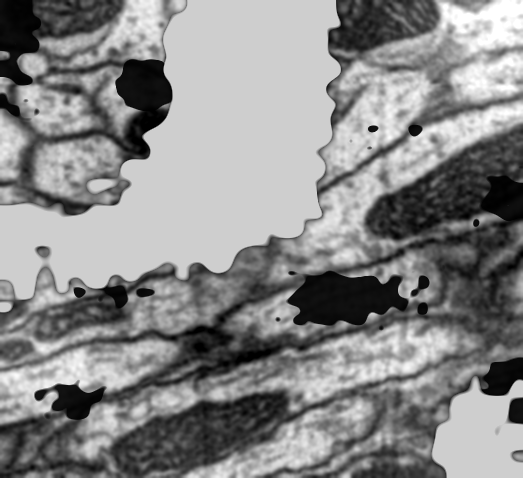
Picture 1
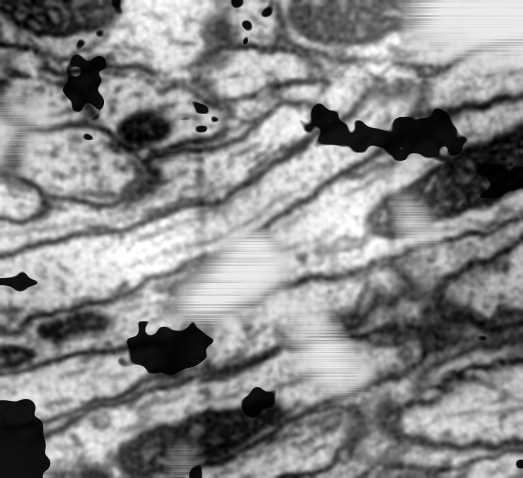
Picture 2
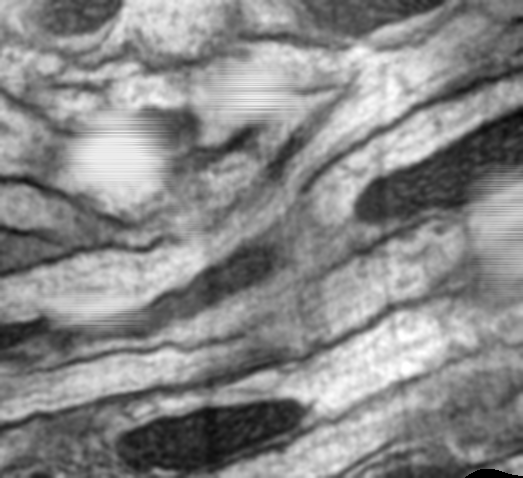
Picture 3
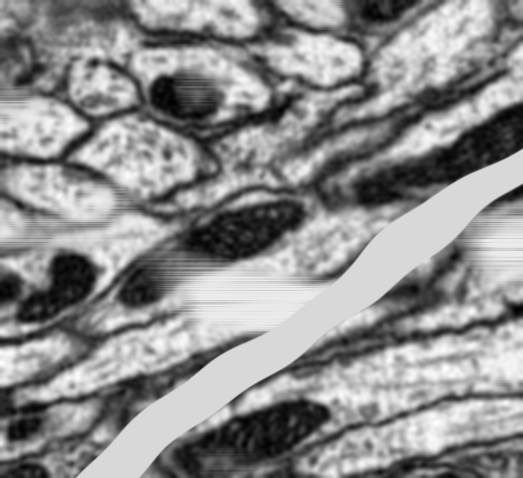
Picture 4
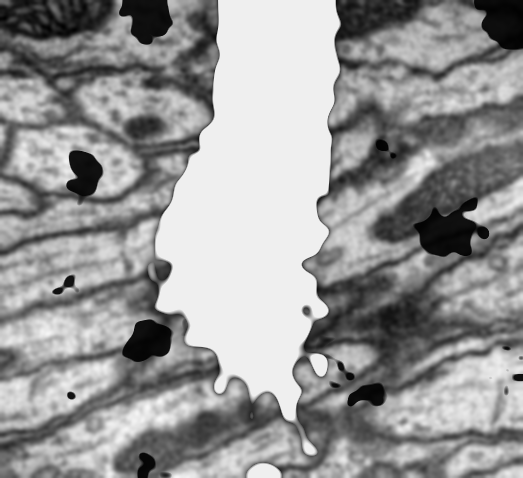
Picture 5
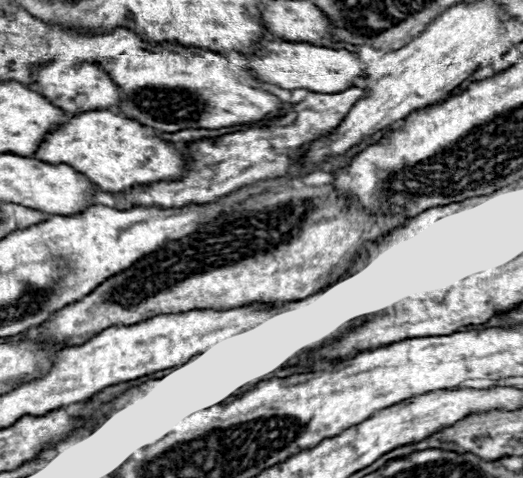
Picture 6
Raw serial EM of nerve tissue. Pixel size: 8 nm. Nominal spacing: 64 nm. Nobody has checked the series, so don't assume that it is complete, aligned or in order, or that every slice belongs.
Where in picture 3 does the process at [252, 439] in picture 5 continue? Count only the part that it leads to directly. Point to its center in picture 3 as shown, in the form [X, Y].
[330, 449]

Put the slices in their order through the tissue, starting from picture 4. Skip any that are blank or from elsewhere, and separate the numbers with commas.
4, 6, 3, 1, 2, 5

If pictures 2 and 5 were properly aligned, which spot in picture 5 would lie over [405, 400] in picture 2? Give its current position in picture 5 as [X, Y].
[401, 393]

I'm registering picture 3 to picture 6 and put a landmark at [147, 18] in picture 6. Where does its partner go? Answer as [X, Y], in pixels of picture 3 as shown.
[153, 36]

